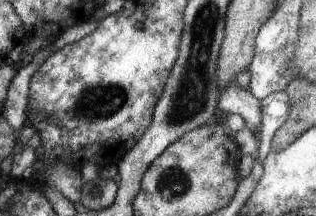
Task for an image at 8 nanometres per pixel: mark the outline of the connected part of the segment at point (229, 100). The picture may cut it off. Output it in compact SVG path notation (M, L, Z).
M236 79L227 86L227 90L222 92L218 99L218 112L240 115L244 119L245 126L259 138L263 126L261 101L252 96L248 89L239 88Z

